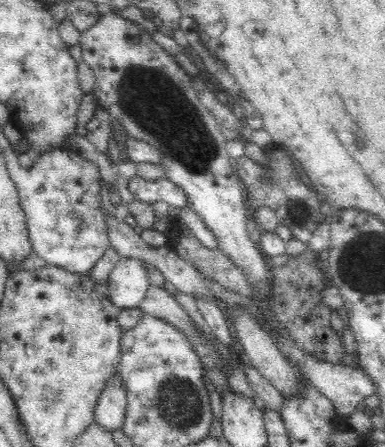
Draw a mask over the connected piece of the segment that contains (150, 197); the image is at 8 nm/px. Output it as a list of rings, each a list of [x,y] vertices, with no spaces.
[[[136,176],[130,180],[128,188],[134,195],[134,199],[141,202],[150,204],[162,202],[171,208],[188,208],[186,194],[167,178],[145,180],[140,176]]]

